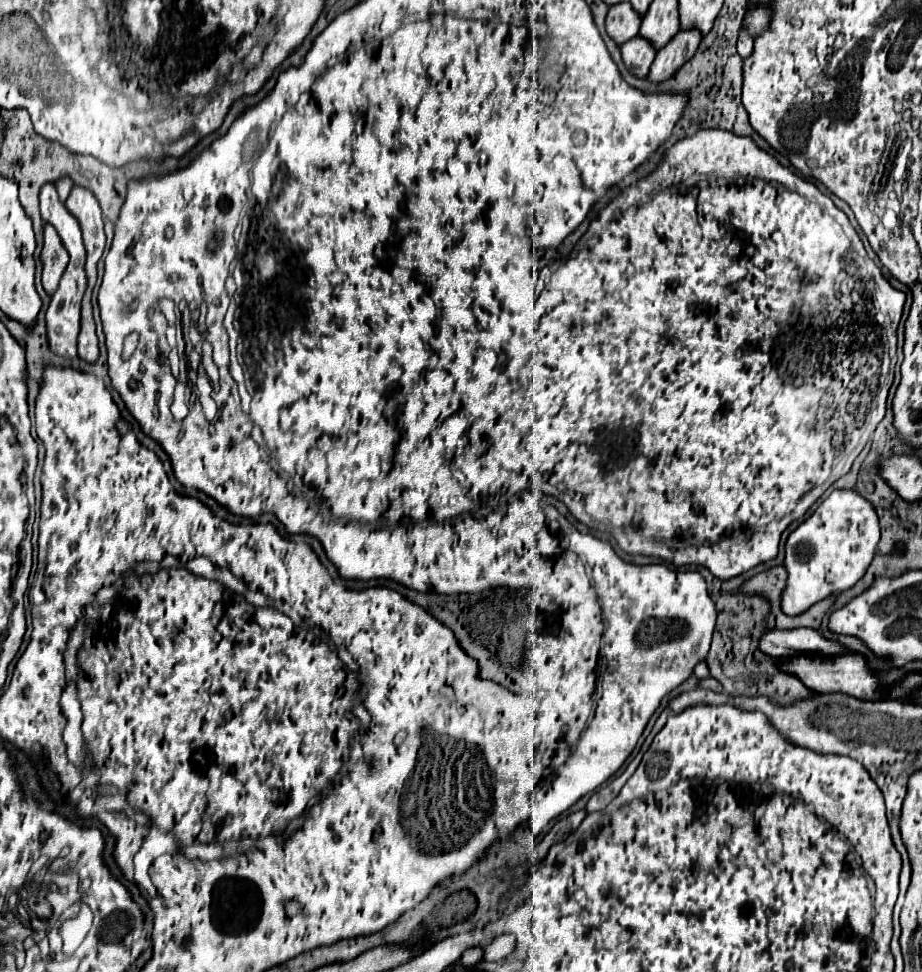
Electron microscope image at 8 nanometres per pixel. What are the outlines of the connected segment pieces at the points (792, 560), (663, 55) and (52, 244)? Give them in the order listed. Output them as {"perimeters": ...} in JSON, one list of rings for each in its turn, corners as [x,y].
{"perimeters":[[[[833,490],[831,496],[807,518],[797,530],[791,532],[785,544],[785,568],[787,568],[787,586],[781,596],[781,610],[787,616],[799,616],[809,610],[813,604],[823,598],[851,588],[869,568],[879,542],[879,520],[873,506],[863,500],[855,490]]],[[[687,30],[679,32],[665,48],[661,48],[655,56],[655,62],[649,72],[649,80],[655,84],[665,82],[667,78],[675,76],[679,68],[691,60],[691,56],[697,52],[697,46],[701,42],[699,32]]],[[[45,224],[45,244],[41,260],[43,260],[43,288],[47,294],[53,294],[67,268],[69,256],[67,250],[63,250],[59,236],[55,236],[55,230],[49,224]]]]}

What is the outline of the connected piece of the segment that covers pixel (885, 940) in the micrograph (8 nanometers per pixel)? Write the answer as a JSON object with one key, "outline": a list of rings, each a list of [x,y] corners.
{"outline":[[[881,916],[873,918],[873,940],[877,944],[877,952],[875,954],[883,954],[883,952],[891,952],[889,944],[891,944],[891,920],[881,920]]]}

